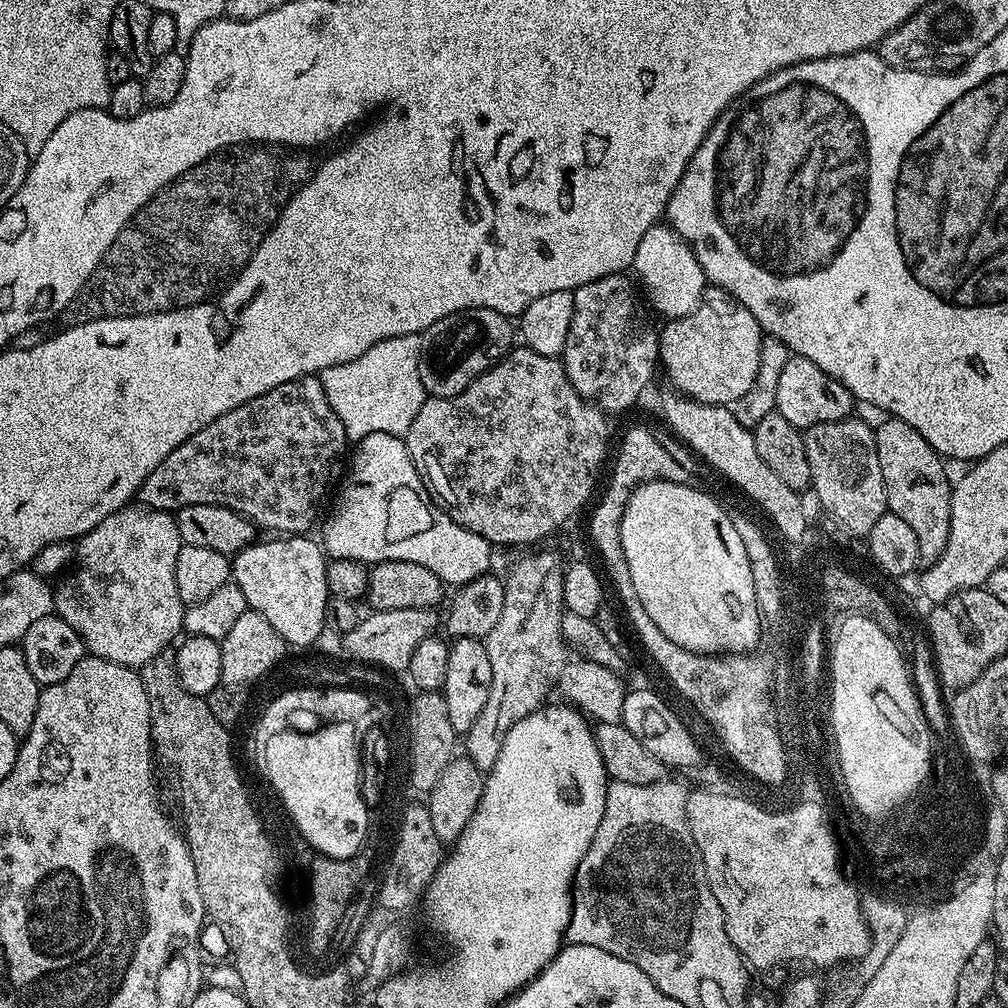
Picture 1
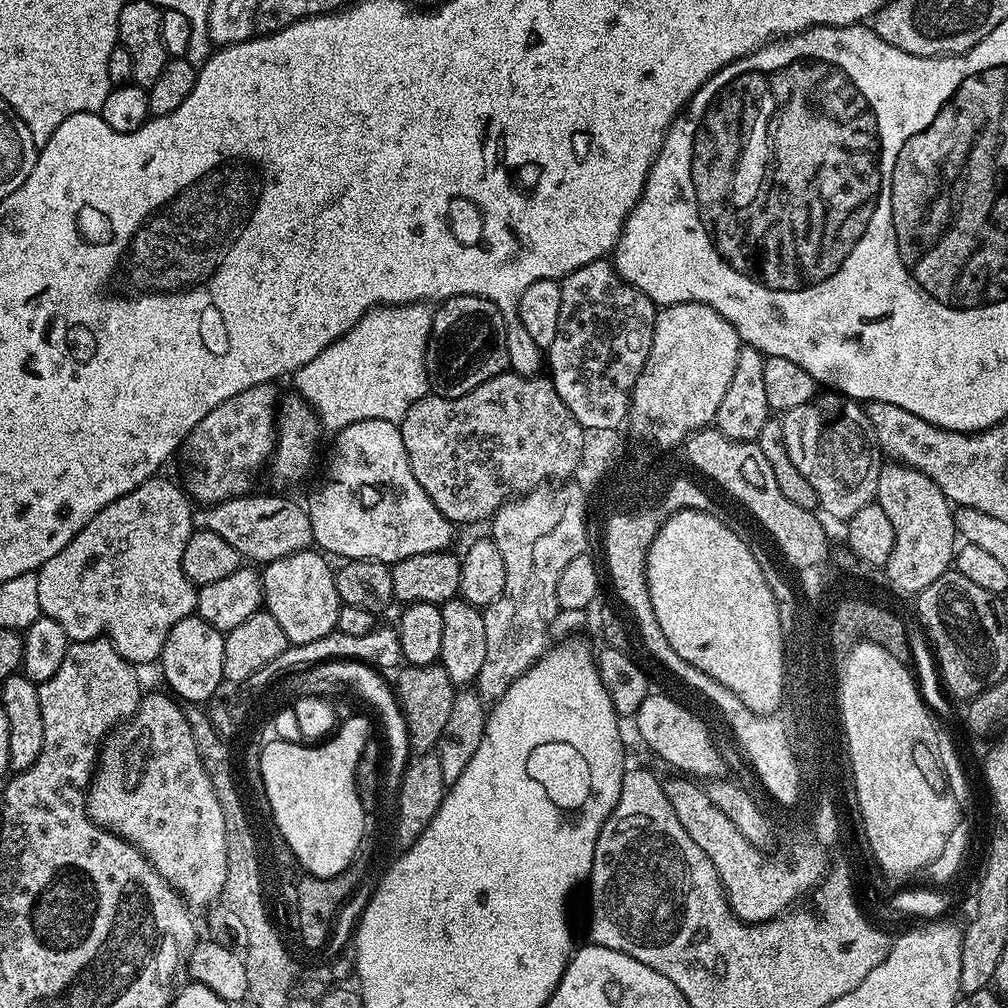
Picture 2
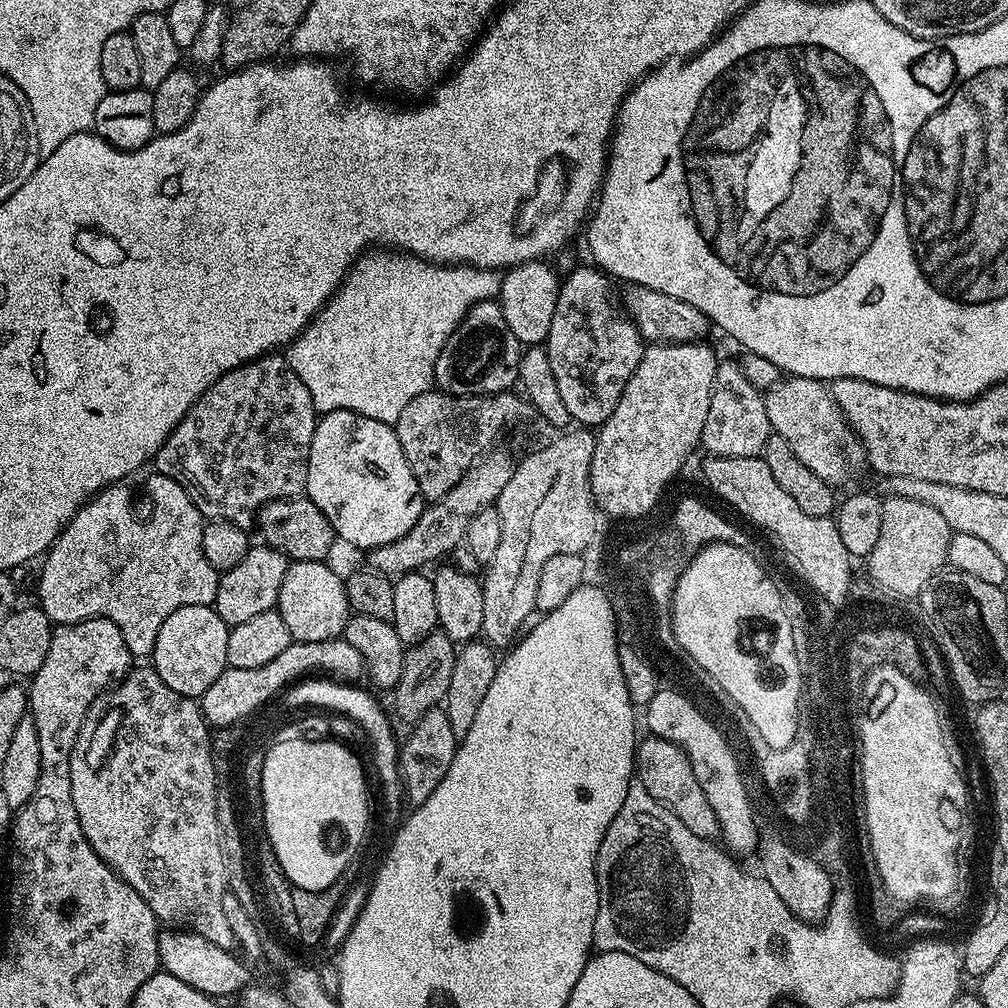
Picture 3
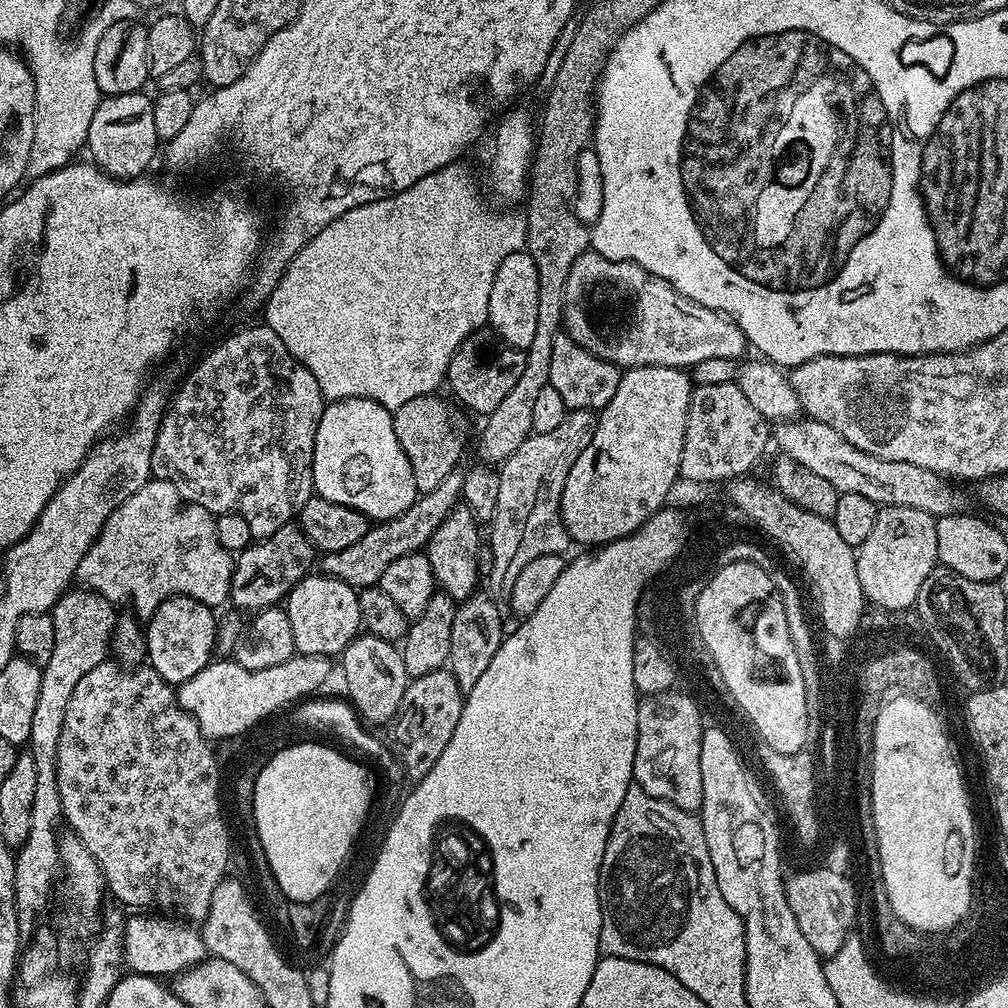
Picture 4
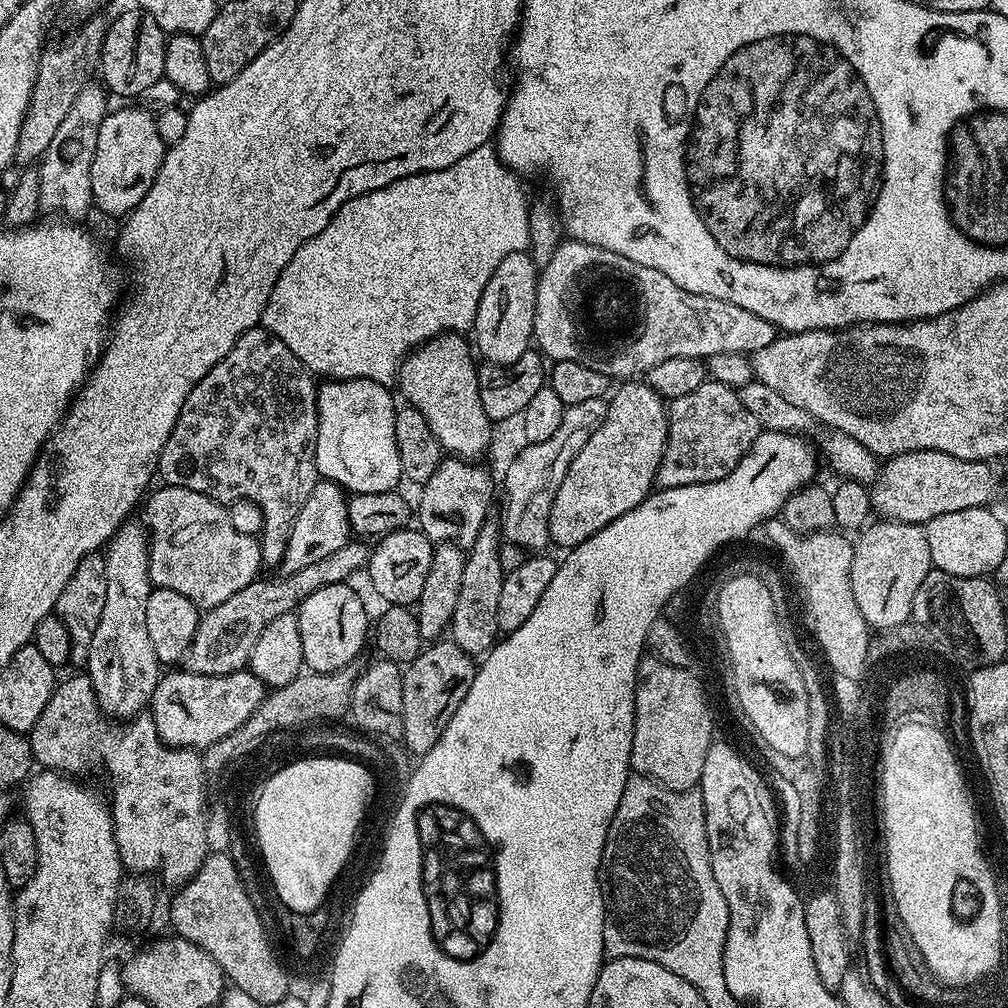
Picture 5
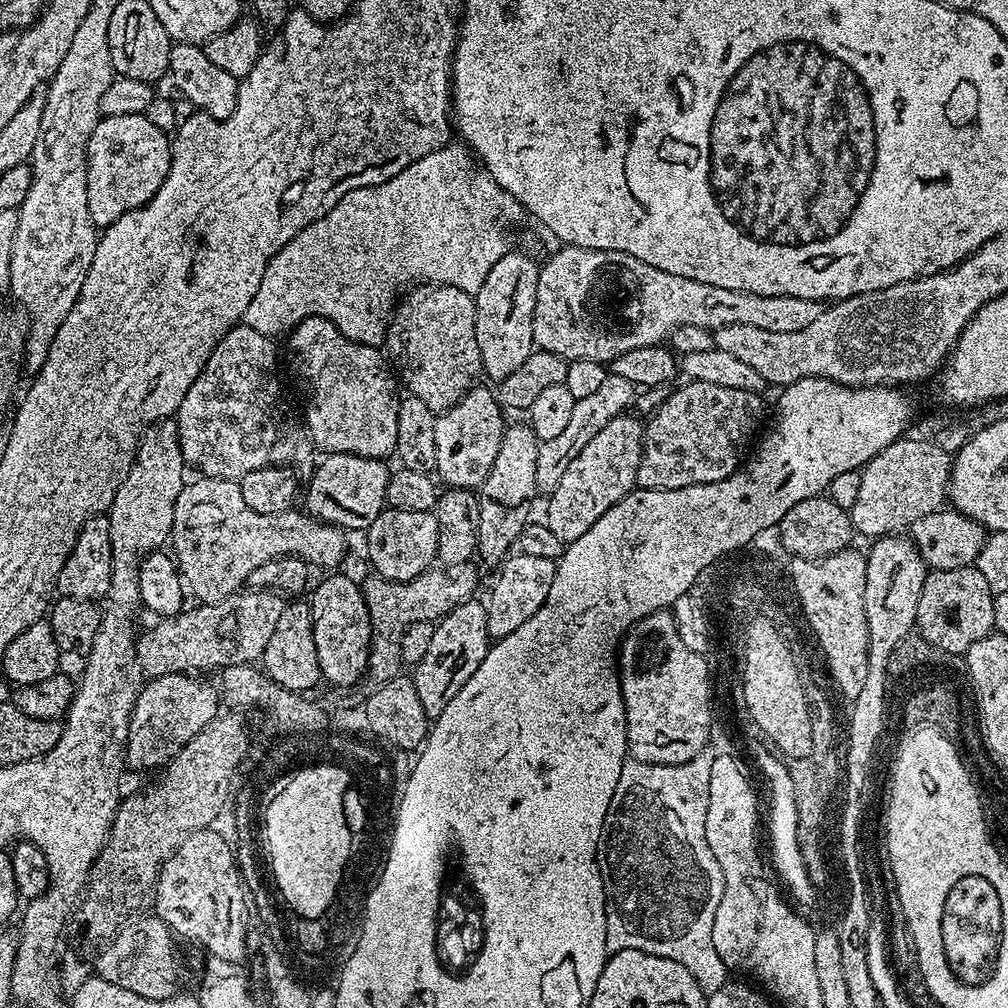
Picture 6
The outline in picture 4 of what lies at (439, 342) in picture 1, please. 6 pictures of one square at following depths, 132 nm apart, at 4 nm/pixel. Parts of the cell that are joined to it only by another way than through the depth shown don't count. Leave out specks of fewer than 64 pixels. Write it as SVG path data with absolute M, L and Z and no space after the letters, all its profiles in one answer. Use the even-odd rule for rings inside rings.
M477 330L467 336L462 346L458 346L454 358L450 358L446 384L452 387L453 394L457 396L455 399L465 409L473 408L476 412L487 414L498 410L502 398L506 398L506 394L510 394L511 388L518 383L518 378L522 378L522 366L526 366L526 358L521 349L510 346L491 330Z

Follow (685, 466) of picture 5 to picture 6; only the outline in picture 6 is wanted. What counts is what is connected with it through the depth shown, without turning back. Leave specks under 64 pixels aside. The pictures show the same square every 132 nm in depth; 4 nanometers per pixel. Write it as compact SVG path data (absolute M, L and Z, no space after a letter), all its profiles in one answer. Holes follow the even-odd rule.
M701 380L684 382L677 392L671 391L644 424L644 453L636 471L636 488L678 490L717 484L735 476L753 443L752 431L760 408L756 398Z

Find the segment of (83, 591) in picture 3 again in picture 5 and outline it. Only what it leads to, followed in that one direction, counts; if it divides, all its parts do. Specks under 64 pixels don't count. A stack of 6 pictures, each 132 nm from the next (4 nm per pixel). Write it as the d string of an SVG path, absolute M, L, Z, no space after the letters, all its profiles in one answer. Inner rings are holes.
M160 486L154 492L147 497L148 505L147 500L143 505L142 520L148 533L148 577L155 587L186 594L186 598L190 598L197 608L207 610L218 606L218 602L226 602L230 594L238 594L238 590L257 579L259 572L256 571L262 563L260 541L255 536L238 534L238 530L230 526L230 518L223 503L185 488Z

